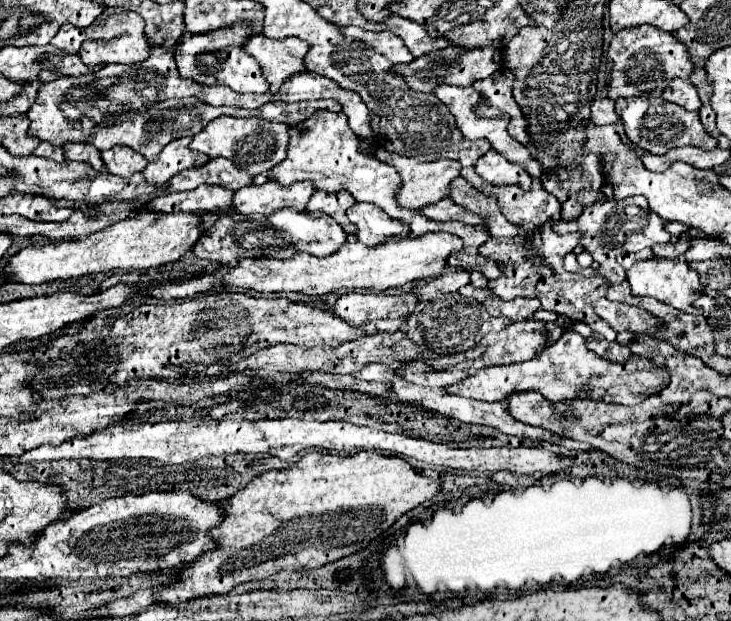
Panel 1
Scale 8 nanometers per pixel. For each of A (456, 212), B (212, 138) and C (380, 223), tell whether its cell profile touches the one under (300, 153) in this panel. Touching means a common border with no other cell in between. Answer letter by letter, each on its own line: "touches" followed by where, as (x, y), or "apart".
A: touches (449, 221)
B: touches (286, 152)
C: touches (386, 213)

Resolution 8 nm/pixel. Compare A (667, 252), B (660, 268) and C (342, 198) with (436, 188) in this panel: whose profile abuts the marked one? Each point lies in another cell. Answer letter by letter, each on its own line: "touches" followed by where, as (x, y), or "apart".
A: apart
B: apart
C: apart

